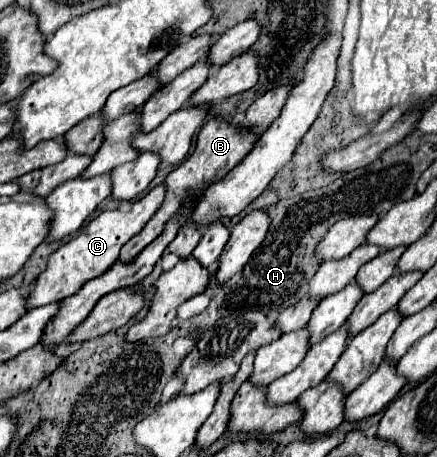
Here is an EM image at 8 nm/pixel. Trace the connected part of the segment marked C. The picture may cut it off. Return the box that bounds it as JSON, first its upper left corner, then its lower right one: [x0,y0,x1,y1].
[25,186,165,308]

